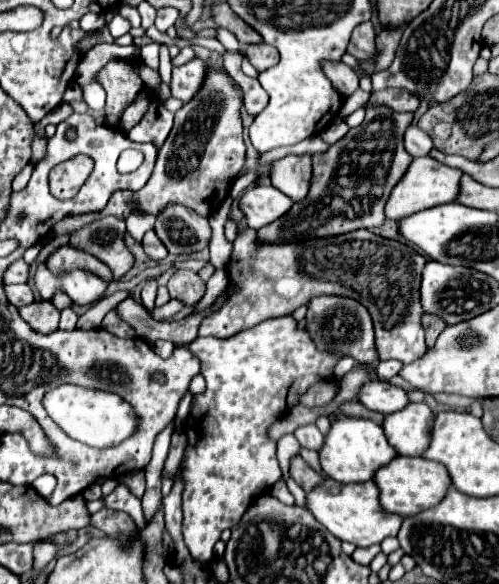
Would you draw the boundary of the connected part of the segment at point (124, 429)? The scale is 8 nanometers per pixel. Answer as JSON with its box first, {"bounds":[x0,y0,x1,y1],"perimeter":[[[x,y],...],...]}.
{"bounds":[43,383,139,447],"perimeter":[[[63,383],[47,391],[43,397],[43,407],[71,439],[77,439],[89,447],[115,447],[129,439],[135,433],[135,427],[139,427],[139,415],[135,415],[135,409],[131,403],[123,401],[123,397],[111,391],[79,387],[73,383]]]}

